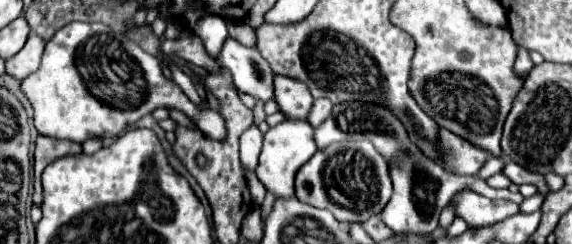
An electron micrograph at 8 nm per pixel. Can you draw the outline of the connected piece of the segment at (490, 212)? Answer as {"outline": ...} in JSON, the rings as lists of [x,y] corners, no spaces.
{"outline":[[[462,192],[454,196],[456,216],[462,216],[468,226],[486,226],[496,224],[506,216],[518,214],[520,206],[512,200],[490,200],[476,192]]]}

